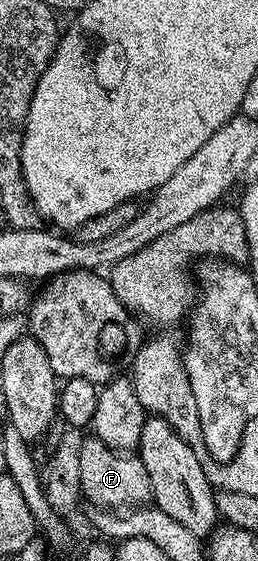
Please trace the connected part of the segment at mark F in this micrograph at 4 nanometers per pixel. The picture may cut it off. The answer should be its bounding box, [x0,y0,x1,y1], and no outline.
[79,436,152,510]

